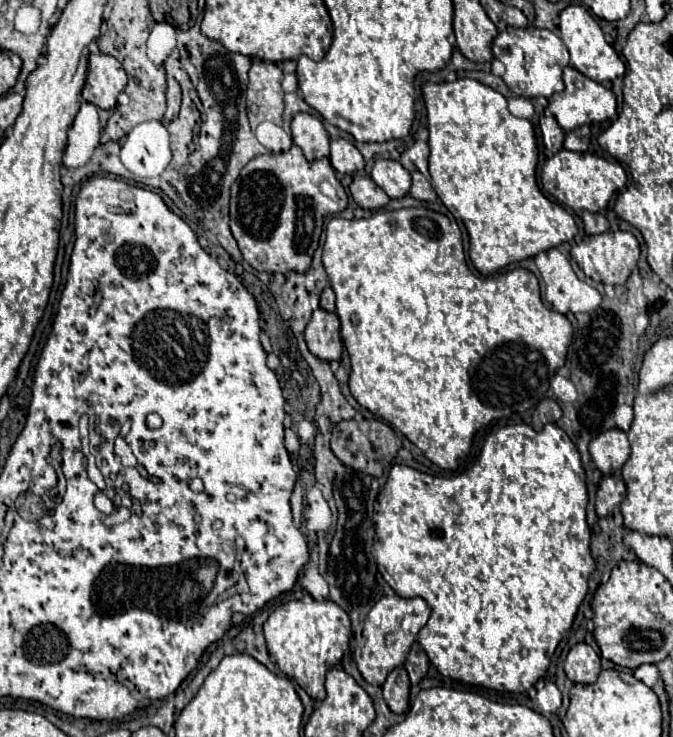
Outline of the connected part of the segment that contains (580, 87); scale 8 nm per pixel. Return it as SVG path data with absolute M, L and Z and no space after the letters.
M573 66L565 68L563 74L565 80L565 90L559 94L553 94L549 100L549 108L553 112L553 116L557 118L559 126L565 132L571 132L583 124L591 124L591 122L603 122L609 120L617 114L617 104L615 104L615 96L611 90L607 90L605 86L589 80L587 76L583 76L581 72L577 72Z

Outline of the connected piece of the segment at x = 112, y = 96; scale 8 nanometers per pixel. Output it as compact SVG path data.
M107 54L89 56L89 74L83 88L83 100L101 110L113 110L117 96L125 90L127 74L119 60Z

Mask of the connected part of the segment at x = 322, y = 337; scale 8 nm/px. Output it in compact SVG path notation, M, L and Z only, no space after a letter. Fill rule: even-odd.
M317 308L313 312L311 322L305 328L305 342L309 352L313 352L313 356L325 362L341 360L343 342L339 330L341 330L339 318L335 314L325 312L323 308Z

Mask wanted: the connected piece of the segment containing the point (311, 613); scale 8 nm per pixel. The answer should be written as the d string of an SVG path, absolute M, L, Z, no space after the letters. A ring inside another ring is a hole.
M291 600L281 604L263 624L263 632L265 632L265 640L267 640L267 648L269 654L275 656L275 662L279 666L279 670L295 680L311 698L325 698L325 672L331 670L343 656L343 652L349 646L349 634L351 634L351 620L347 616L347 612L343 608L339 608L335 602L331 600Z

